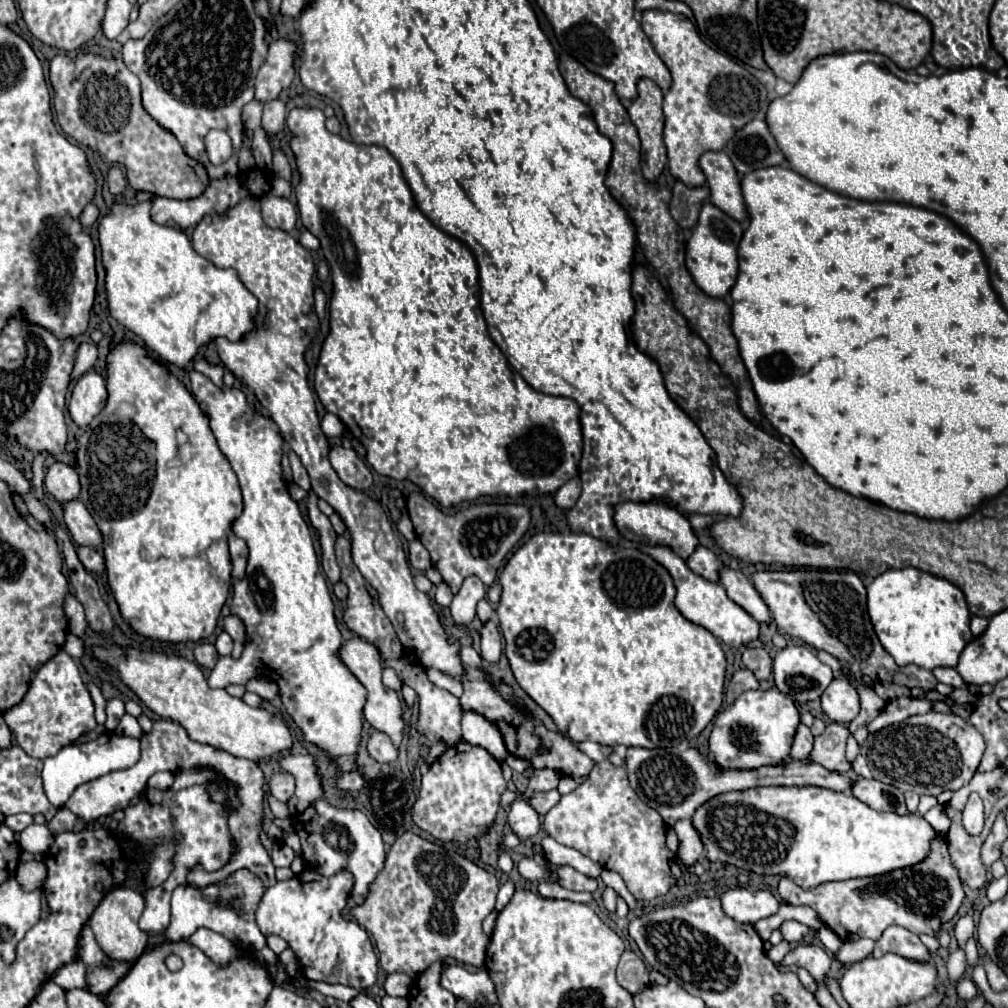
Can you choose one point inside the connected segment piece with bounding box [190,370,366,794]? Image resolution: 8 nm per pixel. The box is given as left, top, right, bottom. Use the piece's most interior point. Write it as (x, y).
(291, 635)

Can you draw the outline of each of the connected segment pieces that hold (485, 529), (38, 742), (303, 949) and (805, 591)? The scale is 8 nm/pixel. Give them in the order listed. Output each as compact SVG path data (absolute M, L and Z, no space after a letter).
M410 492L406 510L414 524L416 538L428 548L436 570L454 594L468 576L486 578L486 586L490 586L496 580L500 562L530 526L530 510L524 504L470 504L456 514L444 514L420 492Z
M62 648L56 652L56 656L52 656L38 668L22 702L8 708L2 716L12 730L18 746L34 758L54 756L60 748L72 744L74 740L78 740L78 736L96 728L90 692L80 678L76 662Z
M304 870L302 874L276 882L268 888L256 910L256 922L264 936L278 934L290 944L308 980L324 980L328 984L342 982L352 988L372 988L380 970L374 946L368 932L354 920L346 918L344 904L344 870L330 878Z
M780 570L754 572L754 588L766 602L772 620L782 634L800 638L816 650L826 650L856 674L866 674L874 682L894 682L902 686L934 688L936 678L930 670L920 666L898 668L888 652L878 642L866 610L866 588L854 572L824 572L824 570Z

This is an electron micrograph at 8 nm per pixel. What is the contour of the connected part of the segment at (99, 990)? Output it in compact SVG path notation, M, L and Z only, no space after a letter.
M84 926L80 932L76 956L80 962L86 964L86 988L84 990L88 990L90 994L98 998L104 998L108 990L112 988L112 984L116 984L116 980L120 980L120 976L124 976L124 972L128 972L130 968L128 962L112 960L102 952L102 948L94 940L90 926Z

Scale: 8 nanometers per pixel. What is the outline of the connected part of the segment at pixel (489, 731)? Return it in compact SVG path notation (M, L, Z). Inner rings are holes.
M462 710L460 726L462 726L462 736L468 744L486 748L498 762L502 762L508 756L508 750L504 746L504 740L498 728L490 720L486 720L482 714L472 710Z

